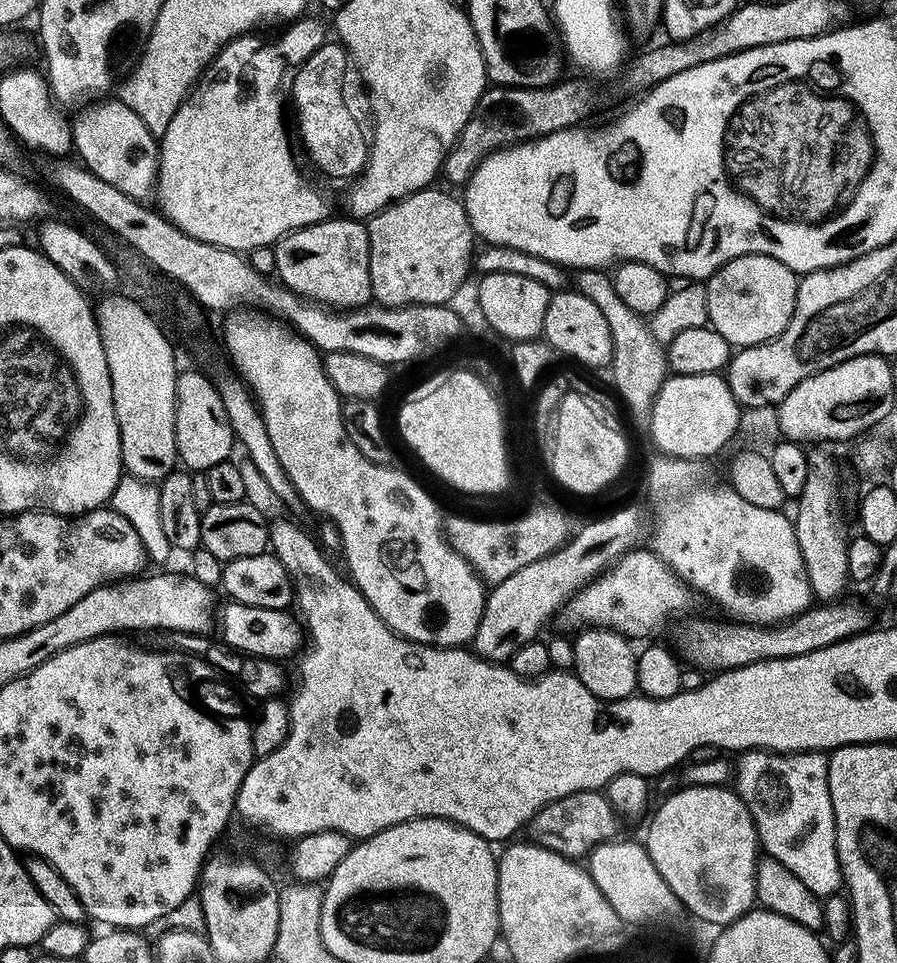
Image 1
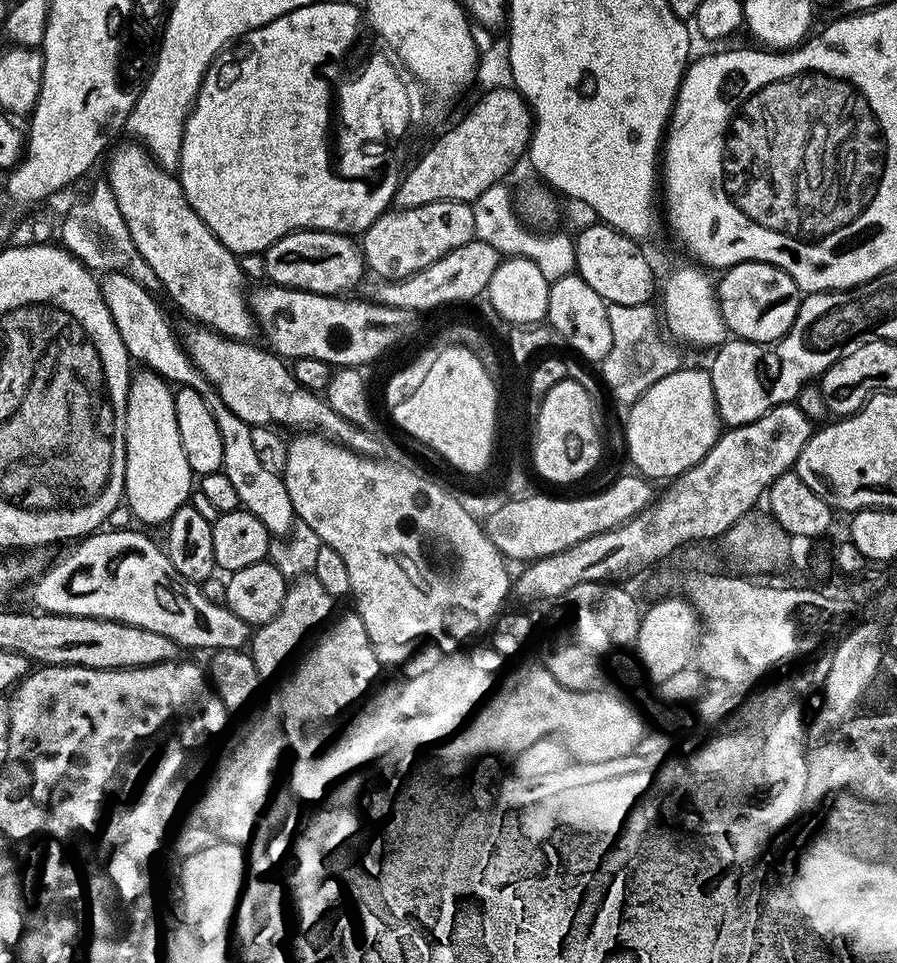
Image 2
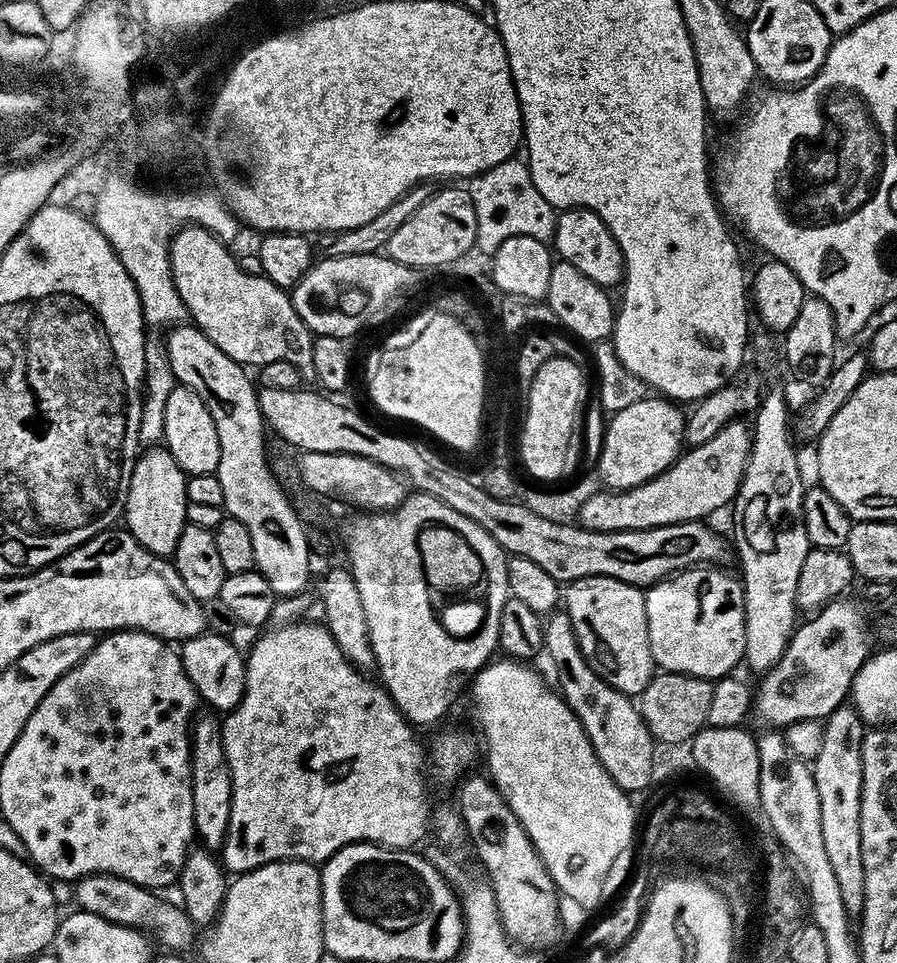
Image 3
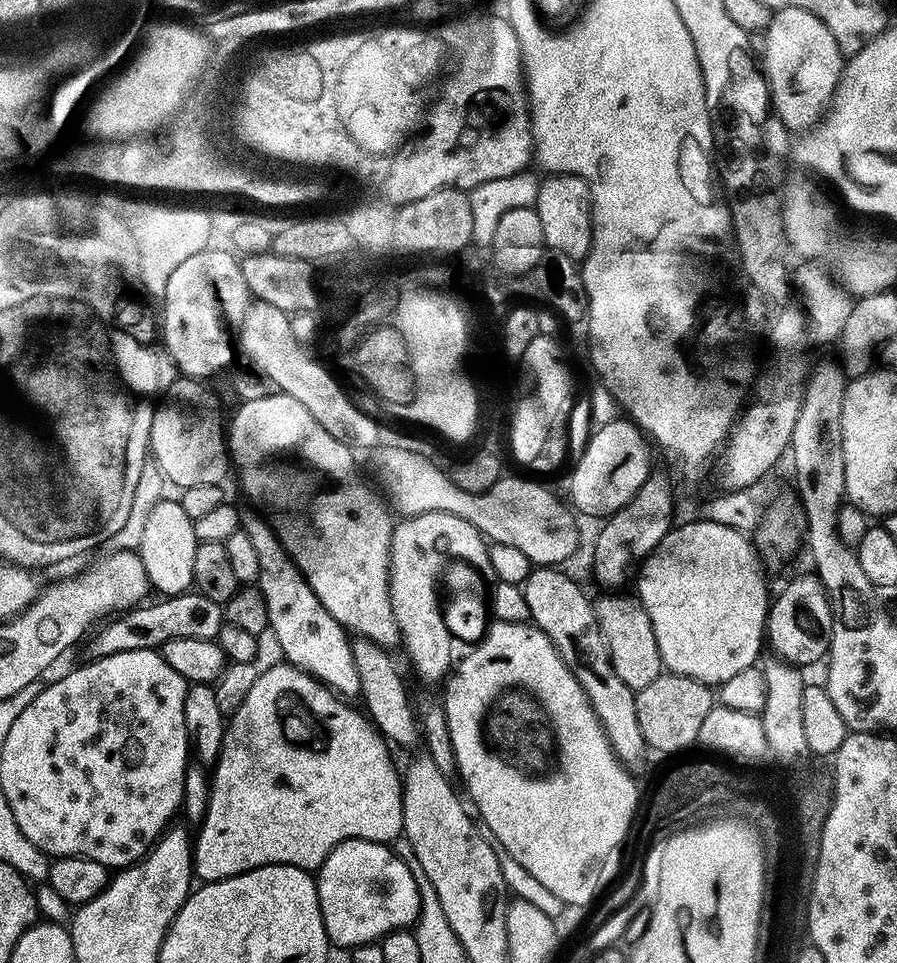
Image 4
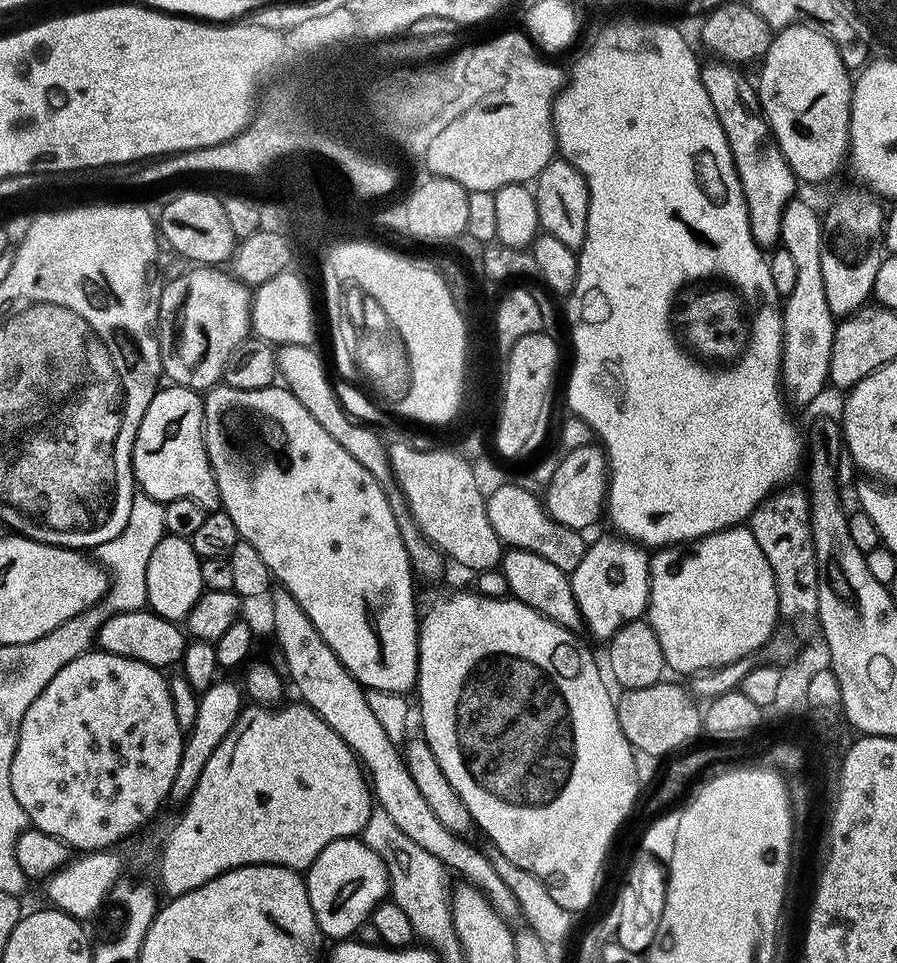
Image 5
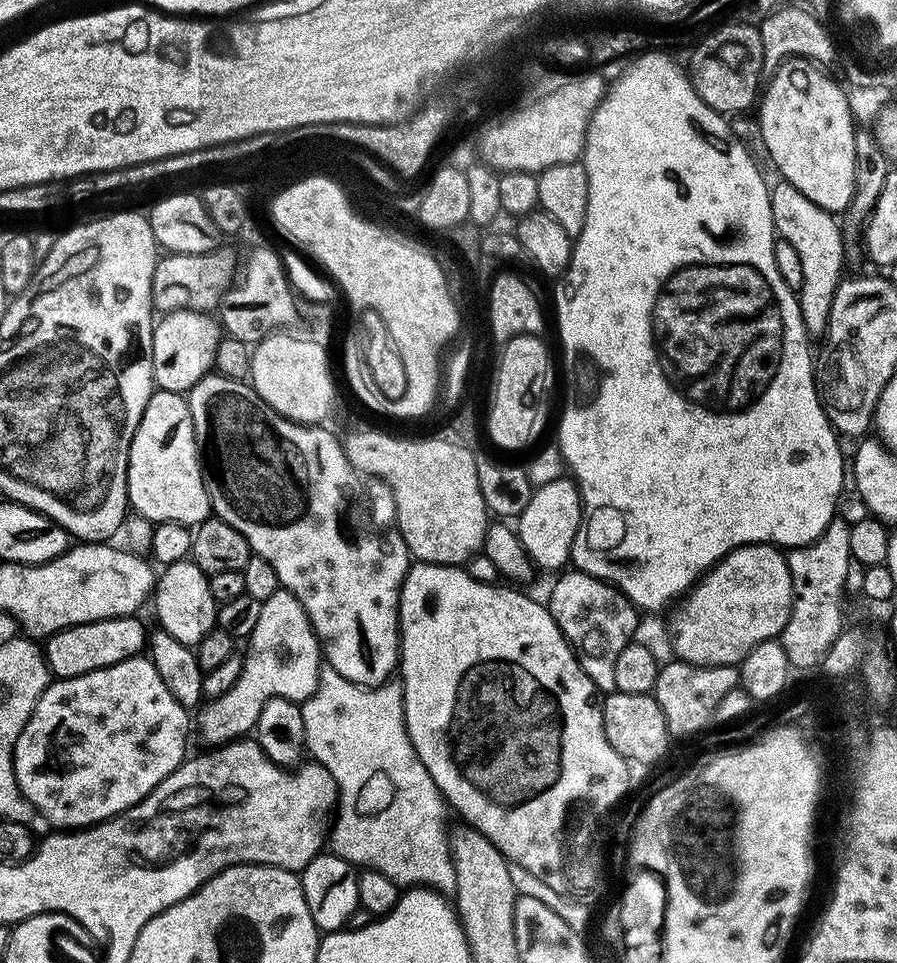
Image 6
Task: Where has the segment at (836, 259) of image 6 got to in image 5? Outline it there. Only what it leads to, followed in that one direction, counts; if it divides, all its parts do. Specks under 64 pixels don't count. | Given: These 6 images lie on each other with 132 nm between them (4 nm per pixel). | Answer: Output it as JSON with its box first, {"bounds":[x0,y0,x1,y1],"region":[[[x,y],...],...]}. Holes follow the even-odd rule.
{"bounds":[780,198,838,404],"region":[[[793,198],[788,203],[780,227],[780,244],[788,251],[796,267],[796,281],[782,304],[784,317],[784,345],[782,346],[782,392],[789,401],[808,404],[816,400],[829,383],[830,354],[838,323],[826,302],[825,283],[822,276],[822,250],[824,225],[821,213],[816,213],[806,201]]]}

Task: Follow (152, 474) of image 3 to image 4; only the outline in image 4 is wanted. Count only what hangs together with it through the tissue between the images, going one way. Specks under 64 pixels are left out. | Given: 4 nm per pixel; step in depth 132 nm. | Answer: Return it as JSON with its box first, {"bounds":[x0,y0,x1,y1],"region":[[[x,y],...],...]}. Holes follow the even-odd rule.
{"bounds":[138,499,197,597],"region":[[[162,499],[158,506],[154,506],[154,510],[150,510],[146,517],[146,526],[142,529],[142,542],[138,553],[148,575],[149,585],[155,591],[157,588],[161,597],[177,596],[193,587],[197,543],[192,520],[186,518],[186,510],[182,510],[179,499]]]}

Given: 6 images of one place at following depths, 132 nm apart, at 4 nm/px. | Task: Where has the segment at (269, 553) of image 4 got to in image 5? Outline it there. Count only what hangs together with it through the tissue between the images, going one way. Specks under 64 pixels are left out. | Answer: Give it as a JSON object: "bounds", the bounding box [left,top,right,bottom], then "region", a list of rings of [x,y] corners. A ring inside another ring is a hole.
{"bounds":[271,590,523,925],"region":[[[283,590],[271,593],[272,600],[272,628],[276,631],[276,638],[280,642],[280,652],[284,655],[284,664],[288,667],[287,679],[300,691],[300,696],[325,720],[323,722],[329,729],[341,736],[357,760],[368,773],[373,797],[379,809],[386,813],[392,822],[412,842],[426,850],[431,856],[442,861],[444,866],[453,873],[460,873],[465,881],[475,886],[488,898],[491,905],[499,912],[499,916],[511,925],[517,925],[518,920],[523,919],[522,910],[512,894],[512,890],[506,886],[496,869],[492,867],[485,851],[478,850],[468,844],[465,837],[455,836],[447,830],[442,822],[431,813],[426,798],[419,793],[414,778],[408,771],[405,759],[401,751],[396,750],[397,745],[386,734],[382,722],[374,714],[370,706],[365,689],[348,672],[346,666],[326,646],[322,634],[314,630],[314,622],[306,618],[302,606]]]}

